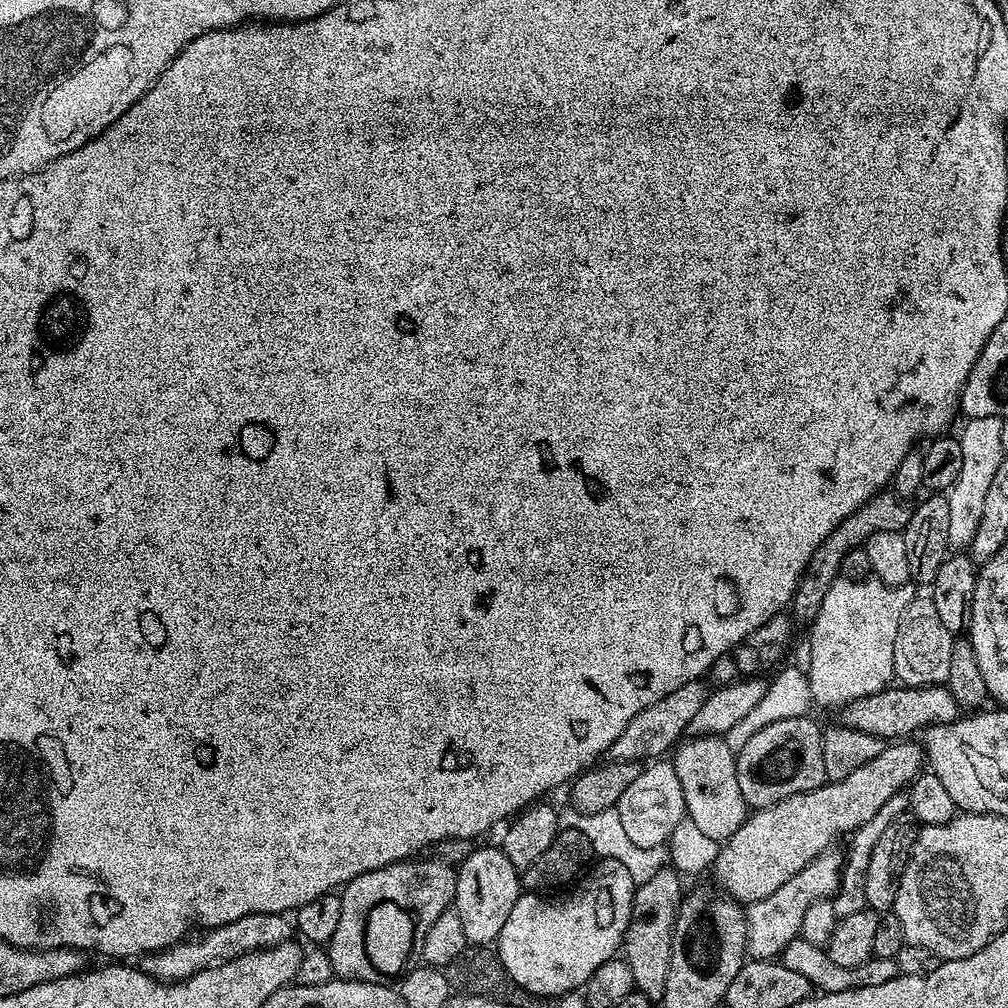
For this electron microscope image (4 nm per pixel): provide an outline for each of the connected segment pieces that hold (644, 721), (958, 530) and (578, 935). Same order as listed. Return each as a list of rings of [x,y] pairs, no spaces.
[[[703,679],[686,682],[678,686],[674,694],[666,694],[666,698],[658,698],[654,706],[646,706],[646,710],[638,710],[638,714],[634,714],[634,718],[626,722],[626,730],[622,730],[622,734],[618,734],[616,741],[608,747],[607,759],[618,762],[652,762],[657,758],[667,757],[664,755],[668,751],[669,755],[687,733],[690,718],[694,718],[694,714],[698,714],[698,709],[702,707],[702,702],[706,702],[709,689],[704,688],[704,683]]]
[[[1001,417],[971,418],[967,423],[968,425],[958,432],[962,448],[962,470],[958,480],[946,492],[950,502],[948,543],[956,550],[964,550],[971,545],[974,530],[978,530],[978,522],[982,519],[982,506],[986,503],[990,482],[994,482],[994,474],[998,474],[998,466],[1002,466],[1002,462],[1006,459],[1006,454],[1002,450]]]
[[[601,859],[591,865],[591,870],[592,873],[585,878],[584,885],[561,900],[547,900],[544,897],[547,895],[525,891],[518,898],[518,902],[514,902],[514,910],[510,910],[510,915],[506,918],[506,926],[502,926],[498,941],[502,965],[509,972],[509,978],[530,995],[559,998],[568,992],[583,989],[590,974],[594,974],[594,970],[598,970],[602,962],[613,959],[621,951],[624,931],[632,920],[632,899],[637,883],[632,880],[630,872],[620,861]]]

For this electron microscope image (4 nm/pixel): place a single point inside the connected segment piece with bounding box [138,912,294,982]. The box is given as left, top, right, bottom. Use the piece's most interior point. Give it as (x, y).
(217, 946)

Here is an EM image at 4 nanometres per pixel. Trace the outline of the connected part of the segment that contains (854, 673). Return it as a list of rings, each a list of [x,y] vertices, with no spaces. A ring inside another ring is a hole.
[[[837,577],[826,592],[818,614],[810,622],[810,656],[806,665],[813,701],[824,706],[847,706],[858,698],[884,690],[893,679],[894,640],[901,624],[905,608],[913,599],[909,587],[890,587],[875,578],[852,580]]]

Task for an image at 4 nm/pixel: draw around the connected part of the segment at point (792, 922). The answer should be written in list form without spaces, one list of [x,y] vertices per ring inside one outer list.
[[[829,850],[822,853],[814,862],[810,862],[786,886],[778,886],[770,898],[762,898],[758,902],[747,905],[746,919],[748,921],[748,951],[753,960],[771,960],[779,957],[785,946],[801,935],[800,927],[803,915],[816,900],[827,900],[835,896],[840,888],[840,869],[842,867],[841,853]]]

